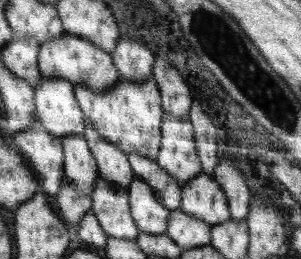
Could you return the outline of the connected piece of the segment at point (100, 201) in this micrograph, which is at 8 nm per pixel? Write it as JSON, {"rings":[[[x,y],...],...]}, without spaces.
{"rings":[[[99,177],[95,180],[92,194],[92,209],[103,231],[111,238],[137,240],[140,231],[130,212],[128,192],[112,187],[110,182]]]}

